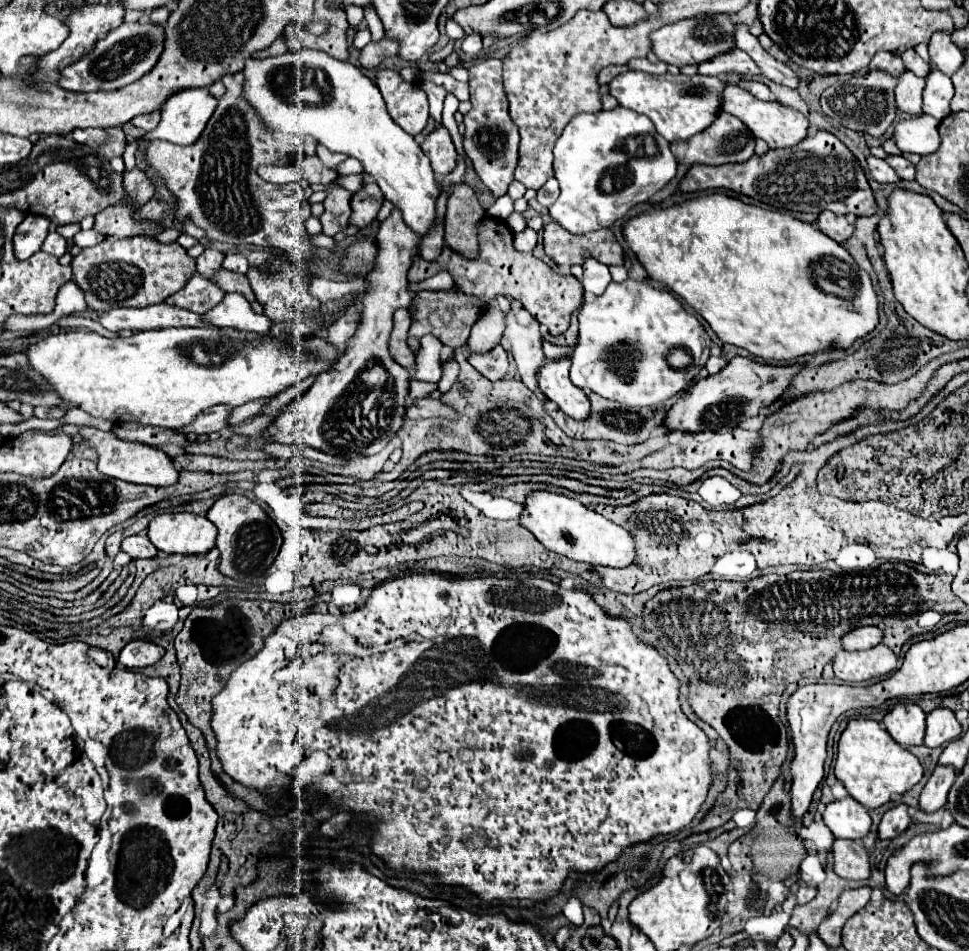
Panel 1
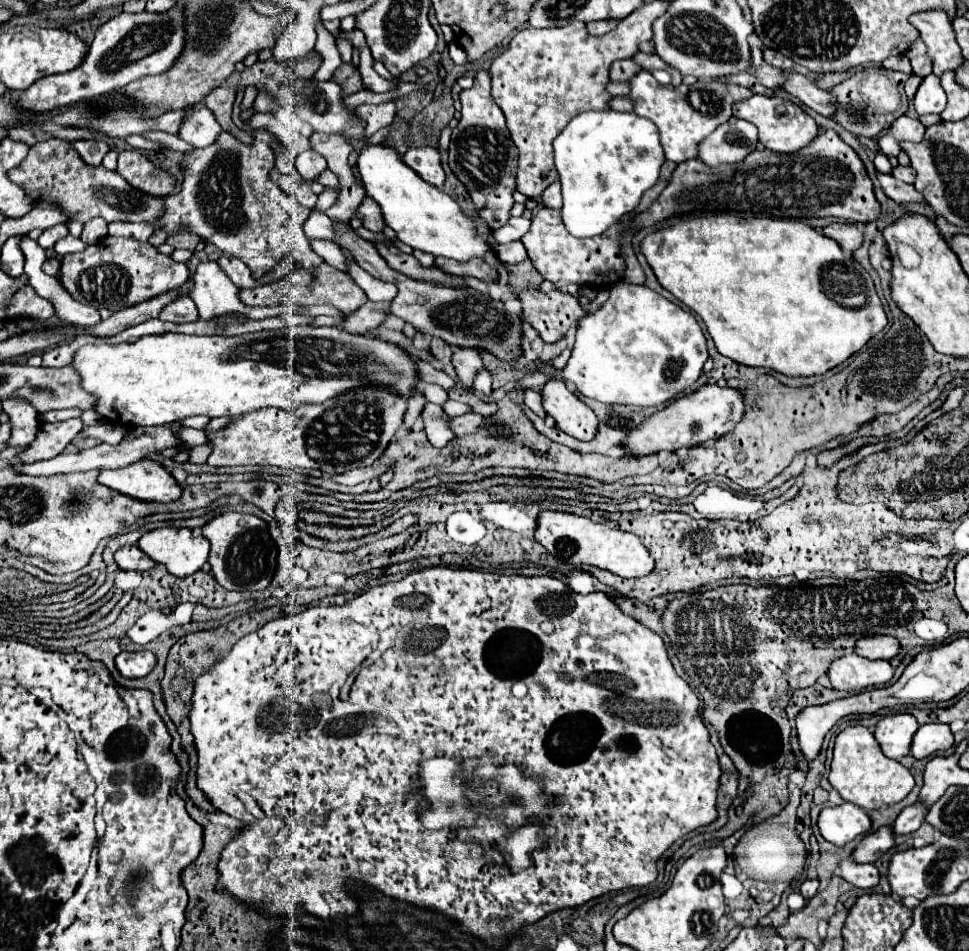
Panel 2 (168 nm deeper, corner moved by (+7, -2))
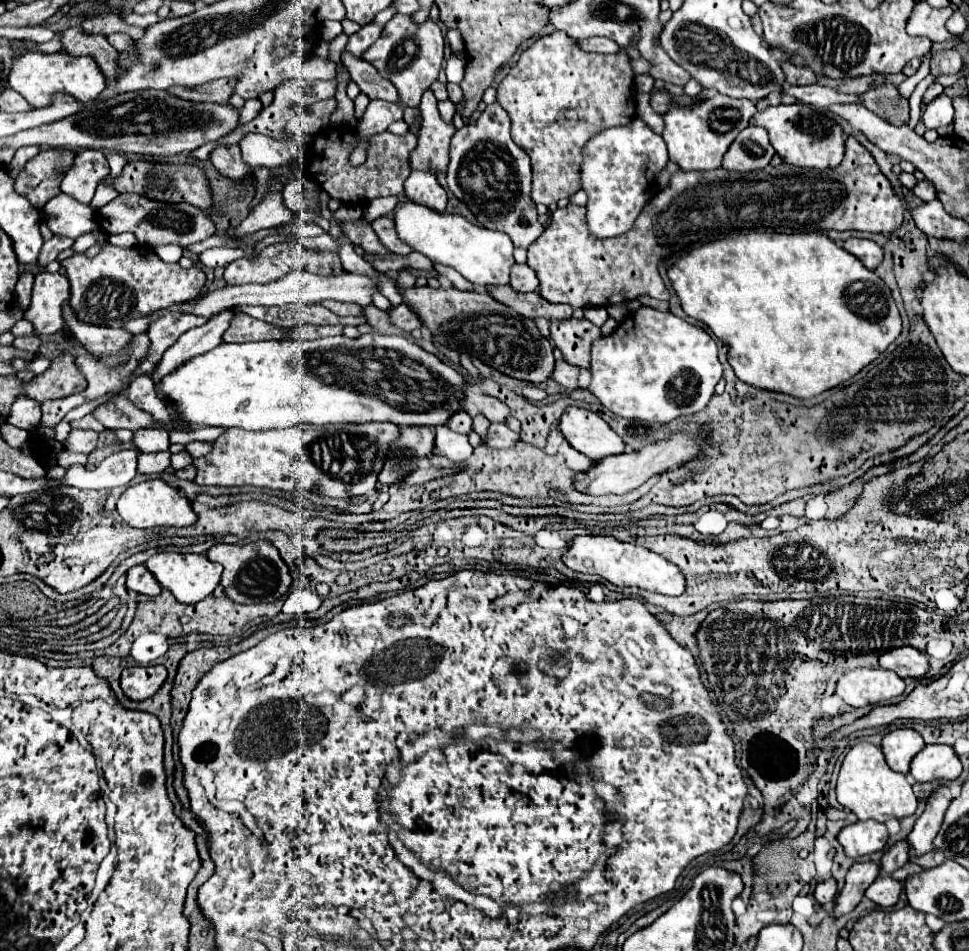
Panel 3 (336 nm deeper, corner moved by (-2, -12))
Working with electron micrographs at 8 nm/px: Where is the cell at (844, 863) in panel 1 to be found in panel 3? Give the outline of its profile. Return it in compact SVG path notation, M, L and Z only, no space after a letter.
M879 876L865 890L865 896L883 908L893 906L899 900L899 894L901 894L901 884L897 880L893 880L891 876Z

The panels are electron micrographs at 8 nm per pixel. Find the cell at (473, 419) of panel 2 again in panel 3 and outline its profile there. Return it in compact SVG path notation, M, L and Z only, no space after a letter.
M493 422L487 428L487 436L485 436L483 444L489 446L489 448L507 448L507 446L513 446L517 440L519 440L519 434L517 432L509 430L505 424Z

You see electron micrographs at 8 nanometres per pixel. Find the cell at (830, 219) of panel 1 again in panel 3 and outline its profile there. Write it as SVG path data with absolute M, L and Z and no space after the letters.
M849 238L843 242L843 248L857 256L869 270L875 270L875 266L883 260L883 248L877 246L873 240L863 240L863 238Z

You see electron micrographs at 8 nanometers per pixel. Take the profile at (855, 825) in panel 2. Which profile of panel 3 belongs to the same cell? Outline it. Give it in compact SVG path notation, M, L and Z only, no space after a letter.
M875 820L855 822L841 828L837 840L849 858L857 858L881 850L887 842L887 828Z

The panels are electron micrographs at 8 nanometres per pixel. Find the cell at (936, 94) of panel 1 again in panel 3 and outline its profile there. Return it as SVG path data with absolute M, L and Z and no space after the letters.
M947 94L937 96L933 102L925 106L923 122L927 128L941 128L953 122L953 100Z

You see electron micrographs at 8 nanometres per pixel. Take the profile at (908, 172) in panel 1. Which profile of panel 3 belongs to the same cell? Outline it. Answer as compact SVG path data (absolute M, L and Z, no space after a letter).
M923 180L923 182L917 182L917 184L915 184L913 194L915 194L917 198L921 198L921 200L929 202L929 200L933 200L933 198L935 198L935 188L933 188L933 184L931 184L931 182Z

